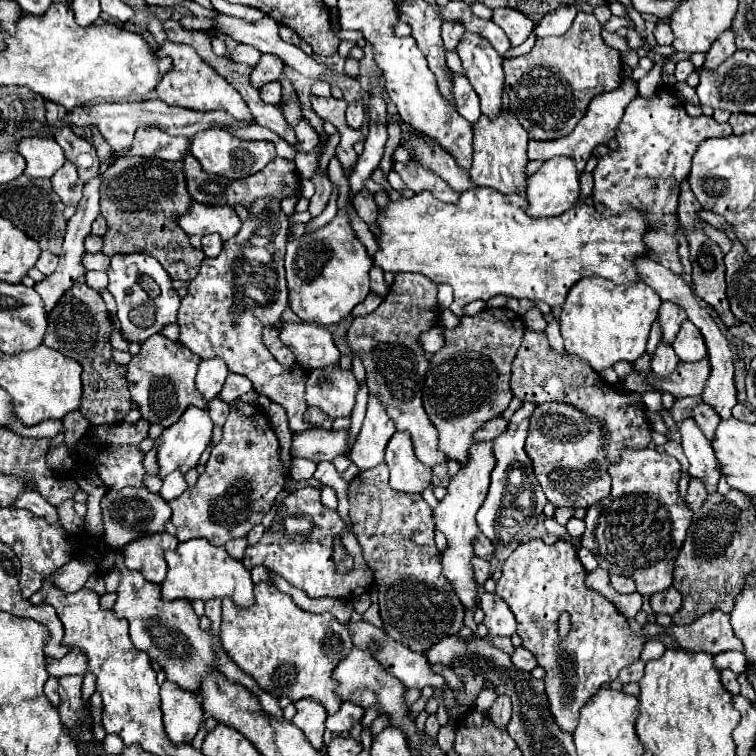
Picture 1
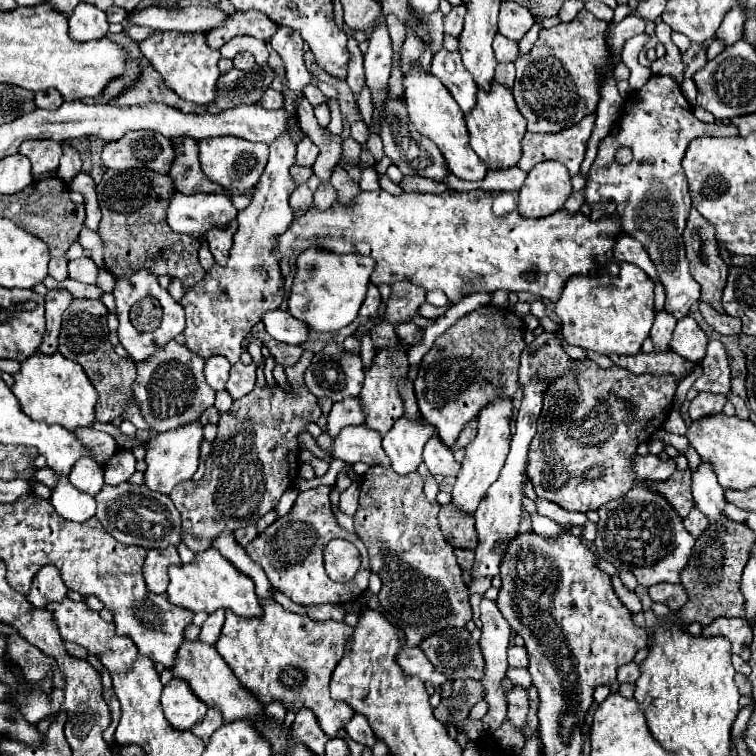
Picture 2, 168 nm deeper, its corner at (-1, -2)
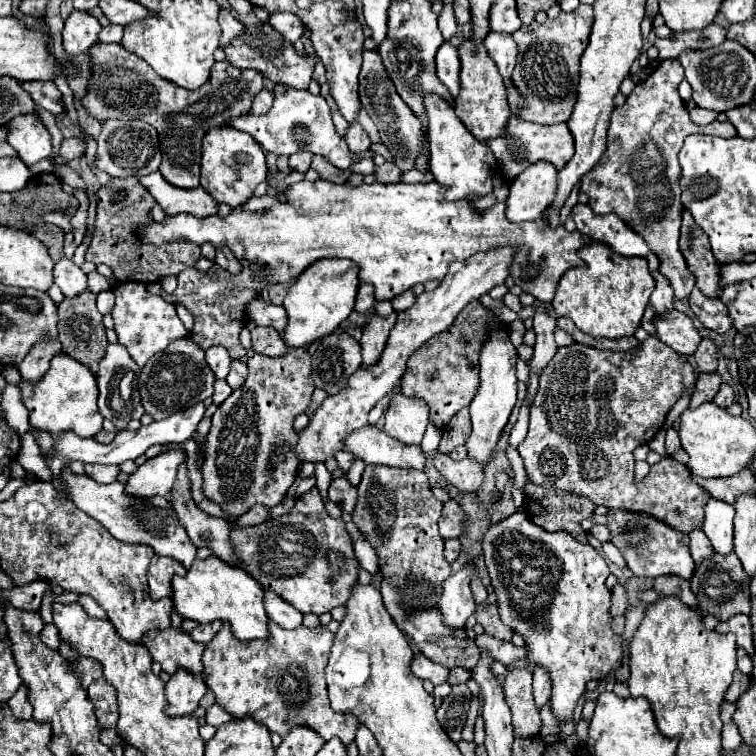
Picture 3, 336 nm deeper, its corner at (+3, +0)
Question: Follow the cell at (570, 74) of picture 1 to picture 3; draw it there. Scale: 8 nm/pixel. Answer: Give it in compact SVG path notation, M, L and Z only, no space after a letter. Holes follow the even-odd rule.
M578 5L572 13L562 11L556 19L546 19L546 23L522 25L518 31L512 33L518 45L518 65L514 69L514 85L528 99L524 113L518 115L520 119L528 119L540 125L568 121L570 111L574 109L576 103L580 57L586 49L592 23L594 23L592 7ZM564 63L566 63L570 83L564 73ZM558 65L562 65L562 69L558 69Z

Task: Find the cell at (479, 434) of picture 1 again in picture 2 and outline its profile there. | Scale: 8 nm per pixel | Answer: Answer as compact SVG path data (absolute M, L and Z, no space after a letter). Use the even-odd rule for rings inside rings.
M472 419L472 421L462 429L462 433L460 433L460 437L458 437L456 445L454 445L454 451L466 449L466 445L476 437L476 429L478 429L478 419Z

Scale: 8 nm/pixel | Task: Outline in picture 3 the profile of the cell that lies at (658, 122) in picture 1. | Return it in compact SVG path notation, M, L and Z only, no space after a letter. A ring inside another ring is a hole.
M666 59L660 61L660 65L654 69L654 73L644 81L634 87L630 97L622 107L616 107L610 119L610 131L608 131L608 149L598 161L598 167L594 171L588 171L582 181L580 181L580 191L590 197L588 205L592 207L594 213L604 215L604 213L616 213L624 219L628 227L632 227L648 247L660 257L660 271L670 279L670 285L674 289L676 299L686 299L690 291L694 289L694 275L690 275L680 249L678 249L678 237L680 237L680 215L682 215L682 203L680 203L680 165L678 165L678 151L684 143L684 139L692 133L708 133L708 135L718 135L718 137L734 137L736 129L730 121L714 121L706 127L700 127L692 123L688 109L684 101L678 95L678 85L684 81L684 71L682 65L676 59Z

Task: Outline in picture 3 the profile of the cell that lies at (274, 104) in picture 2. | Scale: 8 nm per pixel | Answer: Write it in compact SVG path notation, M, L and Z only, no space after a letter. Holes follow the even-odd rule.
M262 91L258 97L254 97L252 101L252 113L254 115L266 115L272 107L272 99L274 99L274 93L272 91Z

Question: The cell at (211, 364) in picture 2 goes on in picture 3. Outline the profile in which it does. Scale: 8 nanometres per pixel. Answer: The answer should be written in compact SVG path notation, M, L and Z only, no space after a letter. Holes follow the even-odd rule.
M214 345L214 347L210 347L208 351L206 351L206 363L210 365L210 369L214 371L214 375L218 377L218 379L224 379L226 375L228 375L228 371L230 371L230 355L228 355L228 351L222 347L222 345Z

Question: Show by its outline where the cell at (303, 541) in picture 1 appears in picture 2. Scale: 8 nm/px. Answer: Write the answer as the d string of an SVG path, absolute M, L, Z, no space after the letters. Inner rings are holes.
M316 487L310 491L302 491L288 515L278 517L264 533L260 533L250 545L246 545L248 557L264 569L268 581L278 591L282 591L294 603L300 603L300 605L322 605L322 603L346 605L360 599L362 593L368 589L368 577L372 571L370 571L366 547L356 533L348 533L336 523L328 495L330 495L330 487ZM336 537L342 537L354 543L362 555L362 565L356 577L348 583L336 583L324 571L322 551L326 543Z

